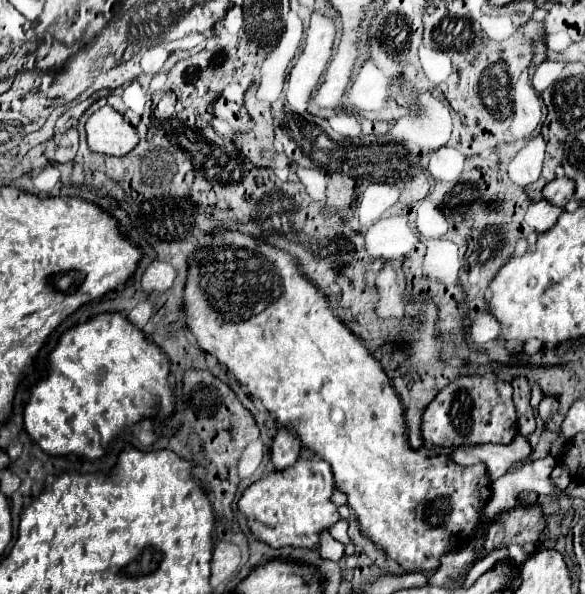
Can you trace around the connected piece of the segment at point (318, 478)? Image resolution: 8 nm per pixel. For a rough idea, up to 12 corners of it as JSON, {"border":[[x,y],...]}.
{"border":[[297,460],[239,500],[271,548],[317,548],[337,520],[331,466]]}

